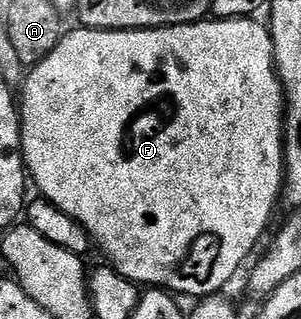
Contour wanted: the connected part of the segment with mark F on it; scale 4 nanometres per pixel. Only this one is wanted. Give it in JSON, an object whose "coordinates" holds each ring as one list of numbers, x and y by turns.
{"coordinates":[[206,19,197,21,194,25,168,25,162,29,86,29,77,27,74,33,66,32,56,47,40,63,30,68,25,75,25,85,19,92,19,112,21,114,21,155,25,159,25,167,28,176,37,184,37,189,42,198,50,201,63,215,71,215,75,223,82,225,89,232,90,238,99,248,105,252,105,257,110,266,122,273,128,281,142,283,159,283,160,288,182,298,212,297,220,294,221,289,237,272,241,269,241,264,254,256,253,248,261,241,261,236,265,233,265,228,269,225,269,220,273,217,273,212,277,209,277,201,282,200,283,186,285,183,285,88,281,86,281,81,277,78,277,64,273,62,273,40,268,28,264,24,260,25,257,19,238,19,236,21,222,21,220,19]]}

